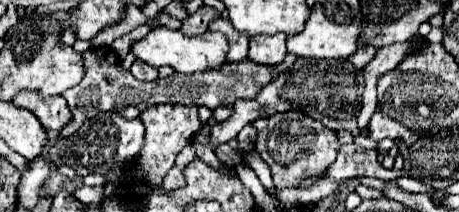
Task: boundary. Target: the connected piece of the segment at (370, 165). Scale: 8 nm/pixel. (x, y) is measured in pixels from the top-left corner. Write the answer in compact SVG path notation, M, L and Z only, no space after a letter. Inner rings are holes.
M358 144L342 146L338 152L338 160L330 166L328 178L332 180L346 180L346 178L374 177L382 180L395 180L409 175L401 169L399 171L385 169L376 160L377 151L363 148Z

